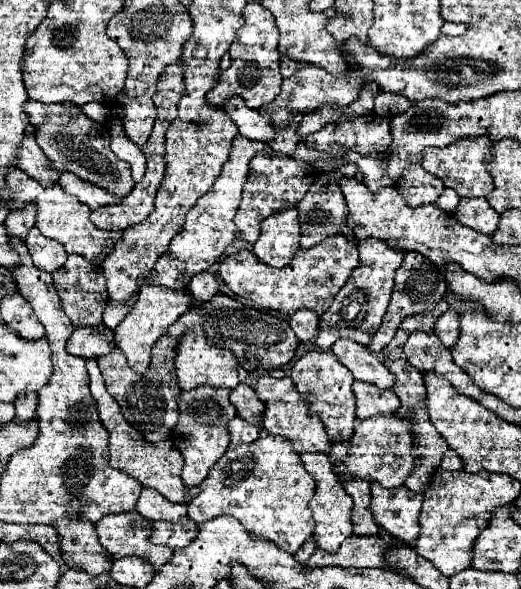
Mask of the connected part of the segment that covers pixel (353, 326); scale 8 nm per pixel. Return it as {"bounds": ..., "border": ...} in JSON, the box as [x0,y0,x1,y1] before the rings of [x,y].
{"bounds":[316,240,404,350],"border":[[[364,240],[364,244],[358,246],[358,252],[360,252],[360,266],[354,268],[348,282],[336,294],[332,306],[320,318],[320,330],[316,336],[316,346],[320,350],[328,350],[340,338],[350,338],[362,346],[368,346],[370,338],[380,328],[382,316],[388,308],[394,286],[394,272],[400,268],[404,254],[388,248],[380,240]]]}

